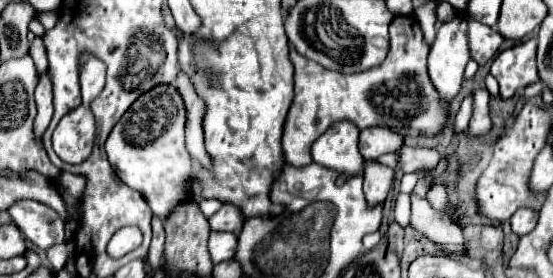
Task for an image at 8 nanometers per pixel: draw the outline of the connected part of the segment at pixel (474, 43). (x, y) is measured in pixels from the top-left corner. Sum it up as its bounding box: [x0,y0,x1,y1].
[469,20,503,64]

